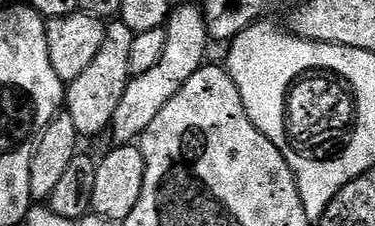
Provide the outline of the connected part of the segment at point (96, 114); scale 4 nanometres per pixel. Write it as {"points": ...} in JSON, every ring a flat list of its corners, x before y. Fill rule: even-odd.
{"points":[[121,18,107,23,104,44,100,46,96,58,92,58,80,78,65,85,64,112,72,118,72,126,76,126,79,137,105,133,113,122,116,106,120,106,120,98,124,98,124,90,128,90,128,82,132,78,128,70,128,50,132,50,135,35,135,32,128,30,128,26,124,26]]}

